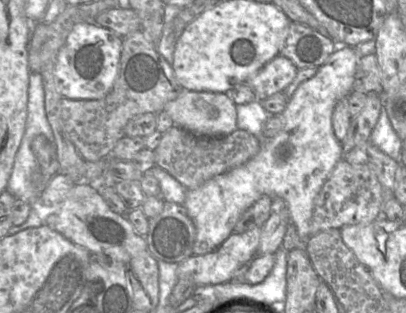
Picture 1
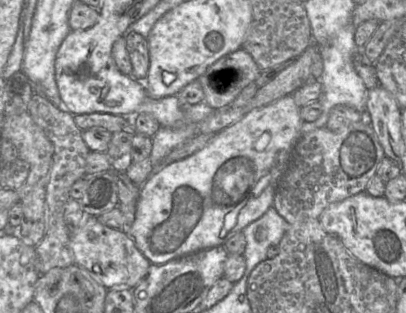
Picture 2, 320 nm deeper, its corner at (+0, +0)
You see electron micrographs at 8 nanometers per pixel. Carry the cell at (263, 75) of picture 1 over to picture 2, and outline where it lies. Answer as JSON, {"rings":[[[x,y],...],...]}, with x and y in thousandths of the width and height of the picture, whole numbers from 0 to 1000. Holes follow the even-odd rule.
{"rings":[[[596,153],[534,192],[488,246],[498,275],[502,319],[522,348],[547,348],[567,339],[589,297],[616,265],[628,265],[643,220],[613,169]]]}

